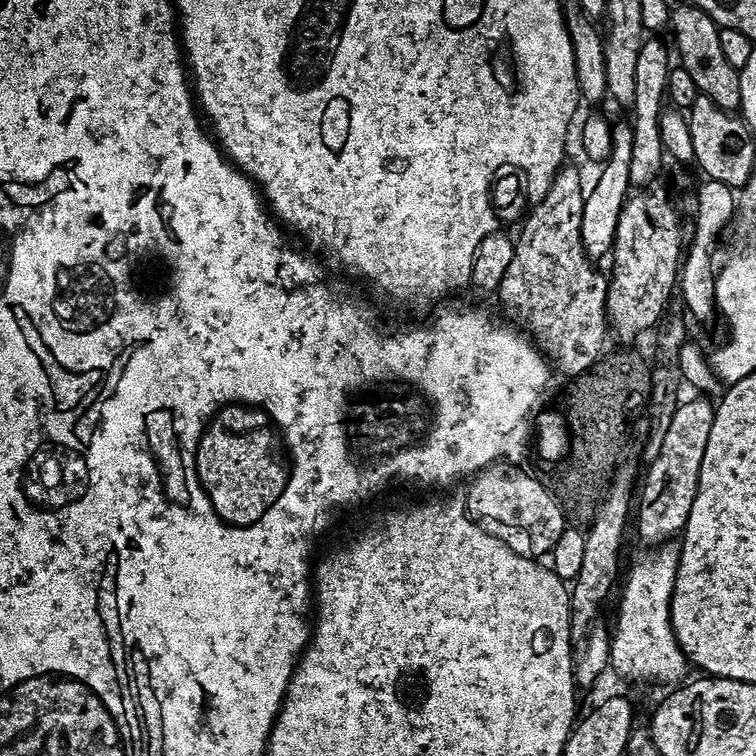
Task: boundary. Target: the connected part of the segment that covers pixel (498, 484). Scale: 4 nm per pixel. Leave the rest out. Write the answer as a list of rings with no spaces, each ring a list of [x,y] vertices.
[[[497,462],[480,469],[469,479],[472,481],[468,484],[463,507],[469,521],[495,526],[497,539],[510,546],[516,556],[544,558],[551,553],[566,526],[564,512],[543,479],[536,477],[535,480],[520,467],[516,462]]]

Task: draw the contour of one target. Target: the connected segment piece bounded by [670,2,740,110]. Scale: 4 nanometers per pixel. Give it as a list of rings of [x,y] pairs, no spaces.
[[[684,2],[684,4],[678,5],[677,8],[675,5],[675,7],[671,9],[670,28],[671,28],[671,31],[673,30],[676,31],[676,50],[674,46],[675,55],[676,56],[677,54],[680,55],[679,63],[683,66],[683,68],[685,68],[685,70],[689,72],[690,77],[693,78],[694,82],[696,83],[697,93],[699,93],[699,95],[705,96],[706,98],[710,98],[716,103],[716,105],[718,105],[718,107],[723,108],[725,110],[739,109],[740,107],[740,73],[737,70],[737,68],[735,68],[734,66],[730,66],[730,61],[727,60],[726,53],[723,52],[722,50],[722,42],[720,41],[720,30],[721,30],[720,25],[715,24],[714,21],[712,21],[712,19],[710,18],[710,14],[706,14],[702,10],[698,10],[698,6],[694,6],[690,2]]]

